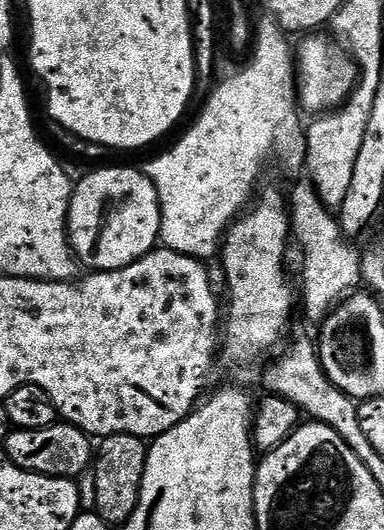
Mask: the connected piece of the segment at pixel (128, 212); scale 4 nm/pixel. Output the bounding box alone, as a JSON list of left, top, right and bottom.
[69,167,160,273]

